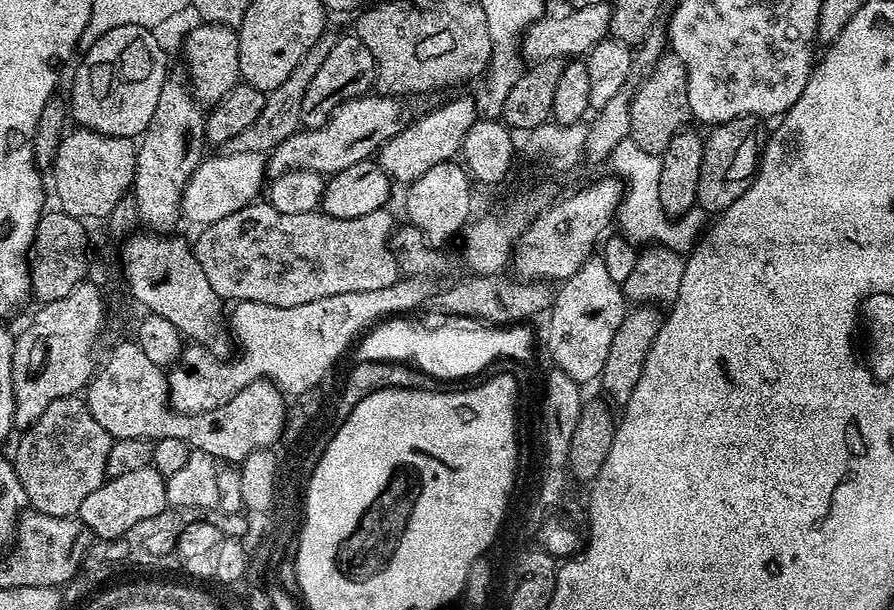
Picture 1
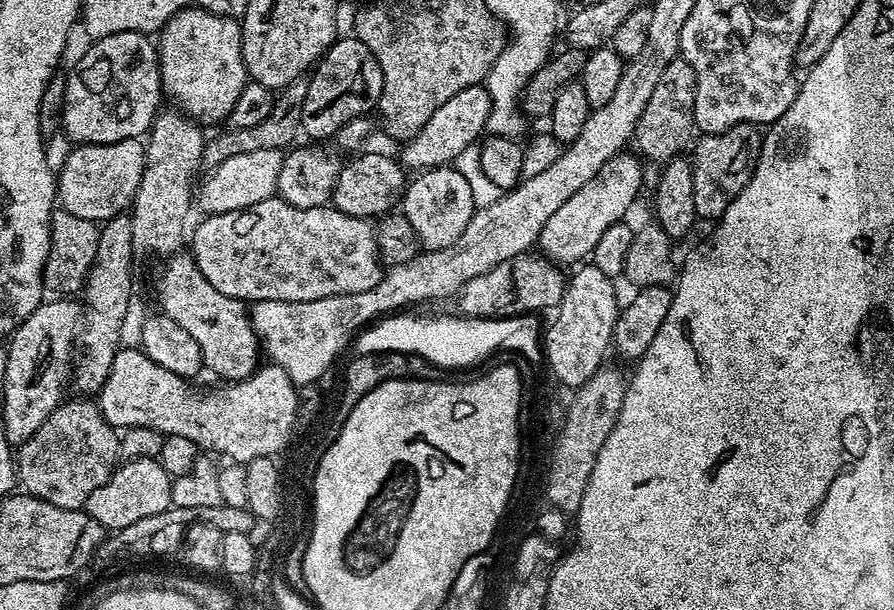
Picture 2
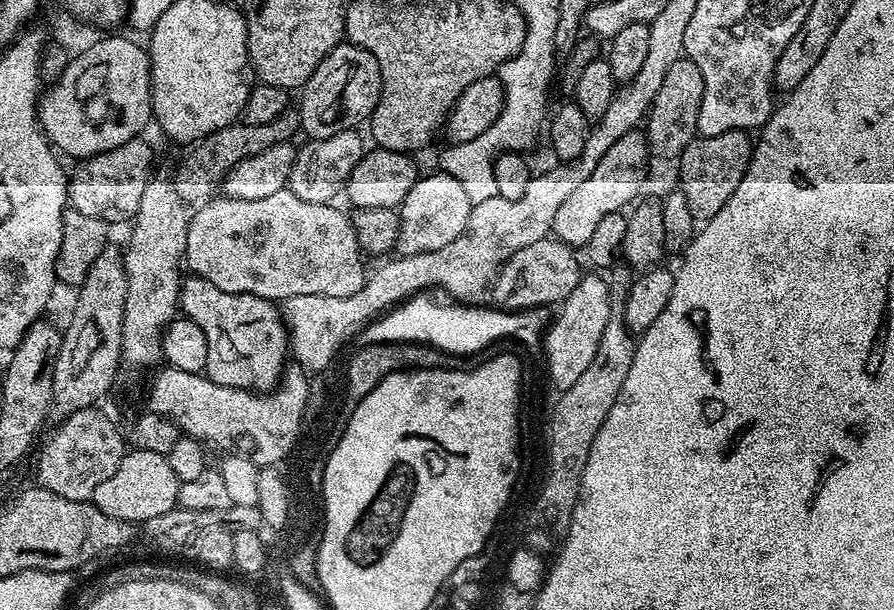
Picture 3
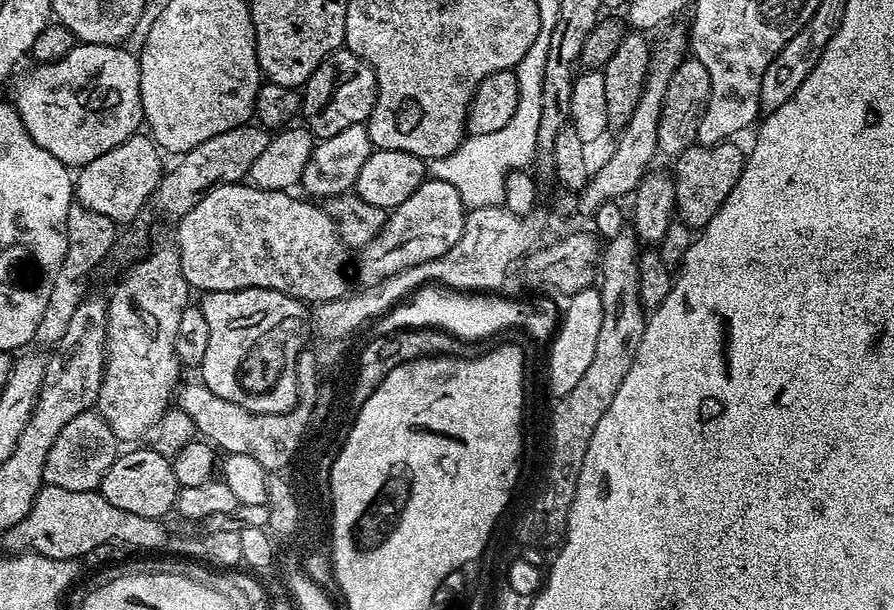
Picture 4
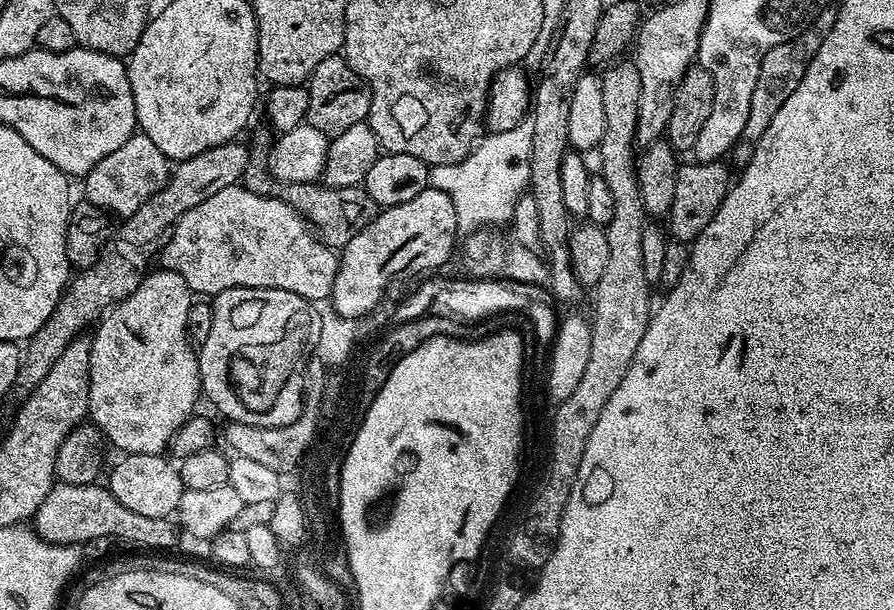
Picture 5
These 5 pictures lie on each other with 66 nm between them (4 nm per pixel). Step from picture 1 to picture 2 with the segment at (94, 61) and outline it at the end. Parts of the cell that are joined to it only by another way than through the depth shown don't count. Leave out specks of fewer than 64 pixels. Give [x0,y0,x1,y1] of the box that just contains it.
[62,30,162,144]

